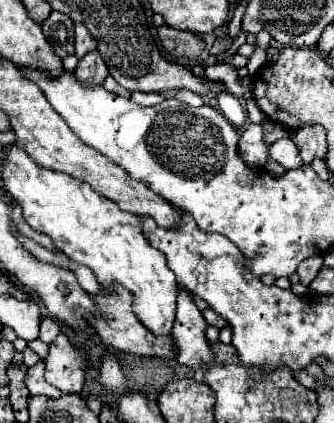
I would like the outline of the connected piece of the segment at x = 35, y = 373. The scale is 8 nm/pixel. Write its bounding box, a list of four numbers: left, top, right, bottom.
[26,361,62,397]

